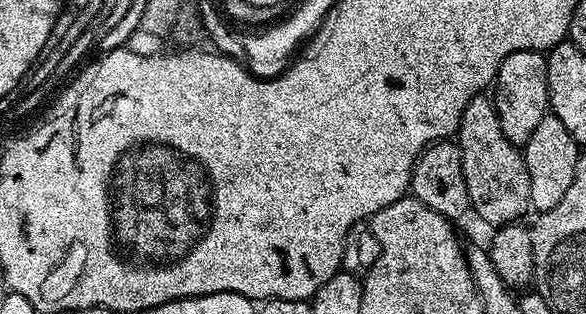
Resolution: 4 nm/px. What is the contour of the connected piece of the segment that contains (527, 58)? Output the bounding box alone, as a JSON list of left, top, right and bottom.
[492,50,550,146]

